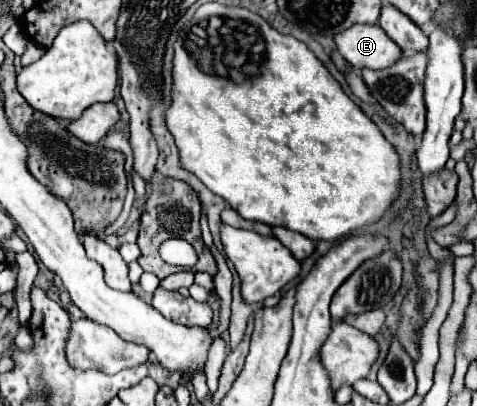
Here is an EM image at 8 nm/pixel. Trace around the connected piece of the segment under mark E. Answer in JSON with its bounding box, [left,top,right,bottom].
[334,24,404,70]

